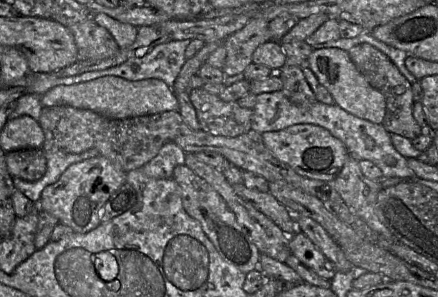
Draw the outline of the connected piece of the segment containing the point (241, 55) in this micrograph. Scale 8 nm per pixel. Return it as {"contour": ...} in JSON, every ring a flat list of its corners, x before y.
{"contour":[[254,17,223,41,227,55,222,71,226,76,242,74,253,63,252,55,255,49,270,41,269,22,264,18]]}

